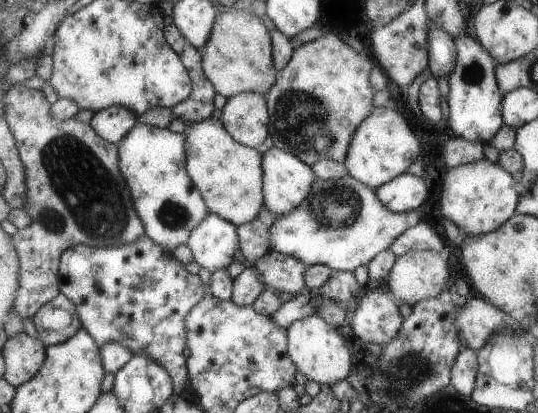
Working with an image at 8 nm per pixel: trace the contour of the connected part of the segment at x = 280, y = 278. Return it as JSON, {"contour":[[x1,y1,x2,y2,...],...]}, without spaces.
{"contour":[[271,250,270,253,260,258,252,266,262,276,267,288,276,289,276,291,282,291,282,293,290,293,293,297,306,289,305,273,308,266,301,259,294,256]]}

